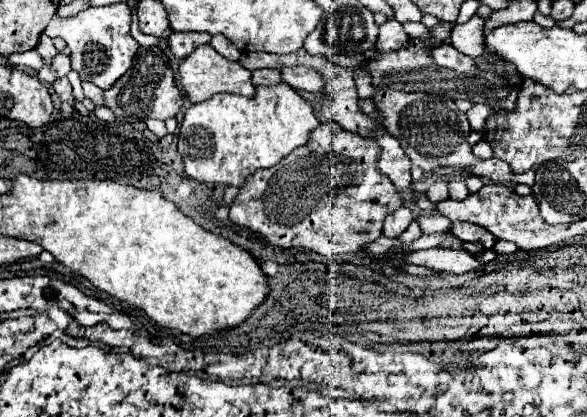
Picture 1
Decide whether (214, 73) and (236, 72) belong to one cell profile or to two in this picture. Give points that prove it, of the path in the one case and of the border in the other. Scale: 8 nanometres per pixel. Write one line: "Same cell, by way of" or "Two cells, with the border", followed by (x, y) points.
Same cell, by way of (224, 79)

